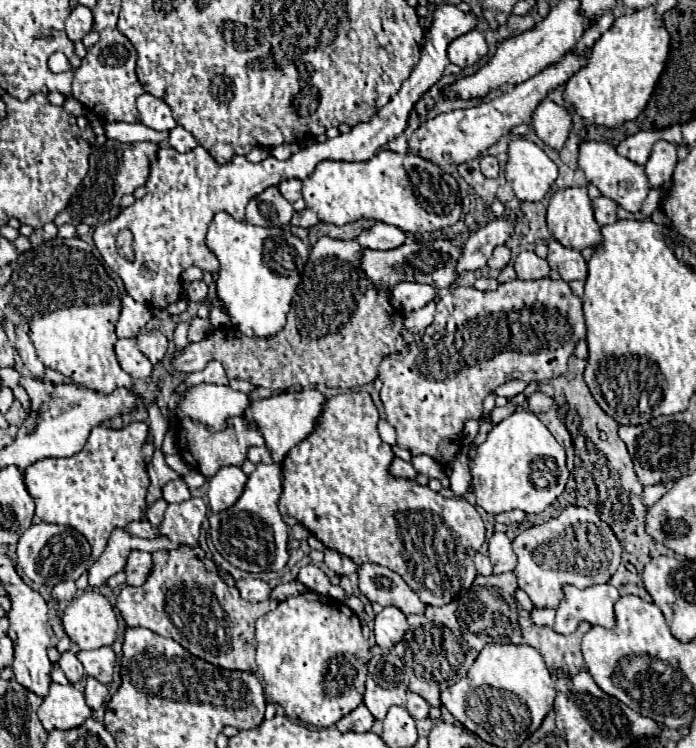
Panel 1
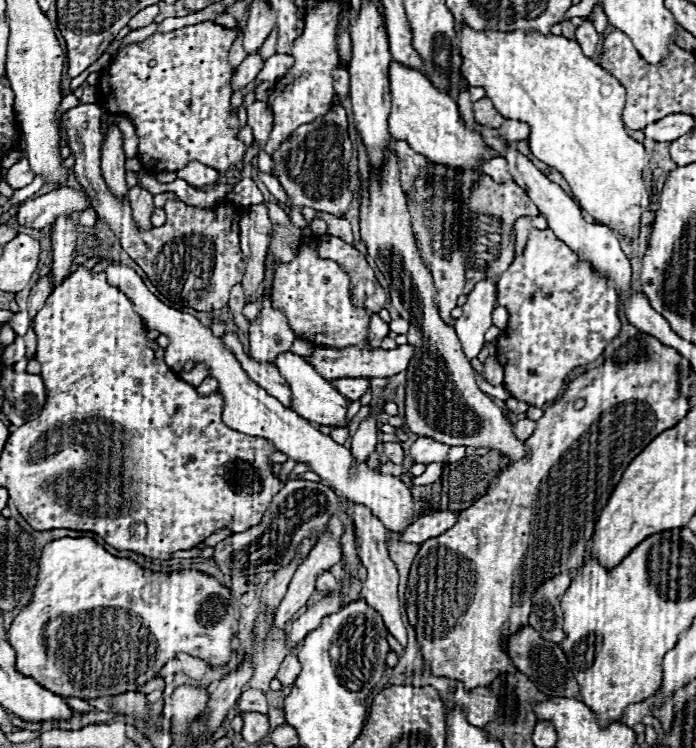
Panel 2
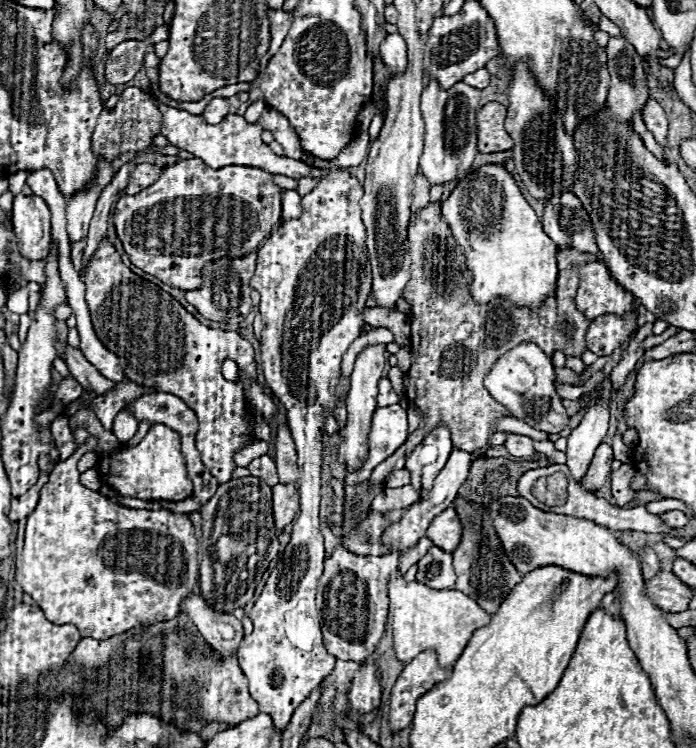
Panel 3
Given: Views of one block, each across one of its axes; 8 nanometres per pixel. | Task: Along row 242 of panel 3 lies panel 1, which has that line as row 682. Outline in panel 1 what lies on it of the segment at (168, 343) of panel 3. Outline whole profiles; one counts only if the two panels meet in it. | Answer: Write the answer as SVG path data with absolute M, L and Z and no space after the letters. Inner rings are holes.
M102 646L102 648L96 648L96 650L80 650L78 660L82 662L84 672L88 676L96 678L98 682L102 682L106 686L112 682L116 654L110 646Z

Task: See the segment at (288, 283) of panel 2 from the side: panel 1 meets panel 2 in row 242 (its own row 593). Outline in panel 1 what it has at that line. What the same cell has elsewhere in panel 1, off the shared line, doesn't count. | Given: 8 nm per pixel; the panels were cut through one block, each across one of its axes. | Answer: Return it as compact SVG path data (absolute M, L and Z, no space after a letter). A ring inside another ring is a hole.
M302 592L298 596L286 598L274 610L256 620L256 640L258 676L264 680L266 698L280 704L288 718L298 718L300 722L318 728L328 728L362 702L370 646L368 640L362 636L358 616L344 602L322 598L316 592Z

